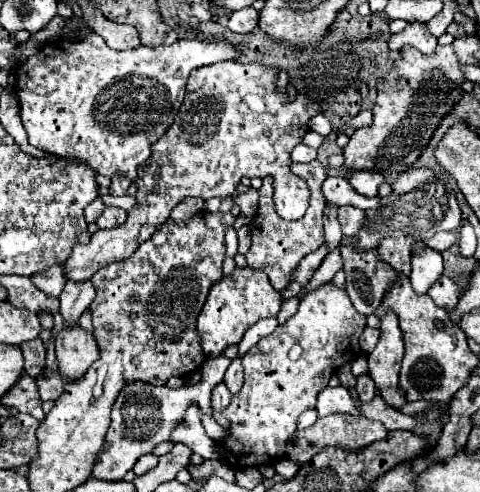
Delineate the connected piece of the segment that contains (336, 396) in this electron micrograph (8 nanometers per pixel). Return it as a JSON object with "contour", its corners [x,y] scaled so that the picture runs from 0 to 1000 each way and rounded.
{"contour":[[[677,785],[677,793],[669,793],[660,801],[660,825],[656,829],[660,829],[665,846],[685,846],[694,837],[719,837],[719,841],[748,846],[740,817],[727,805],[727,793],[710,789],[710,785],[694,785],[694,789]]]}

